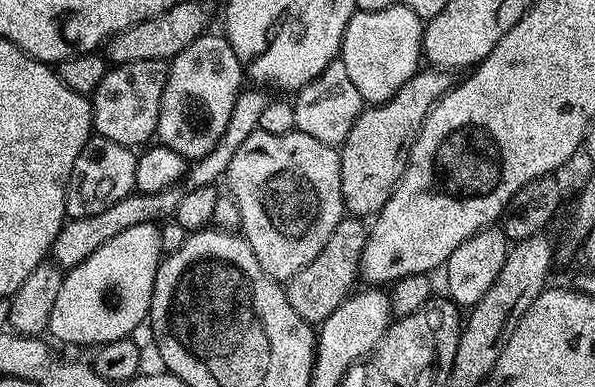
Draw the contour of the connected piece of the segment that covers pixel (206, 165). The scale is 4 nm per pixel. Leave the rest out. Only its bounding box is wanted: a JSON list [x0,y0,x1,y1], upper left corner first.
[52,88,268,271]

